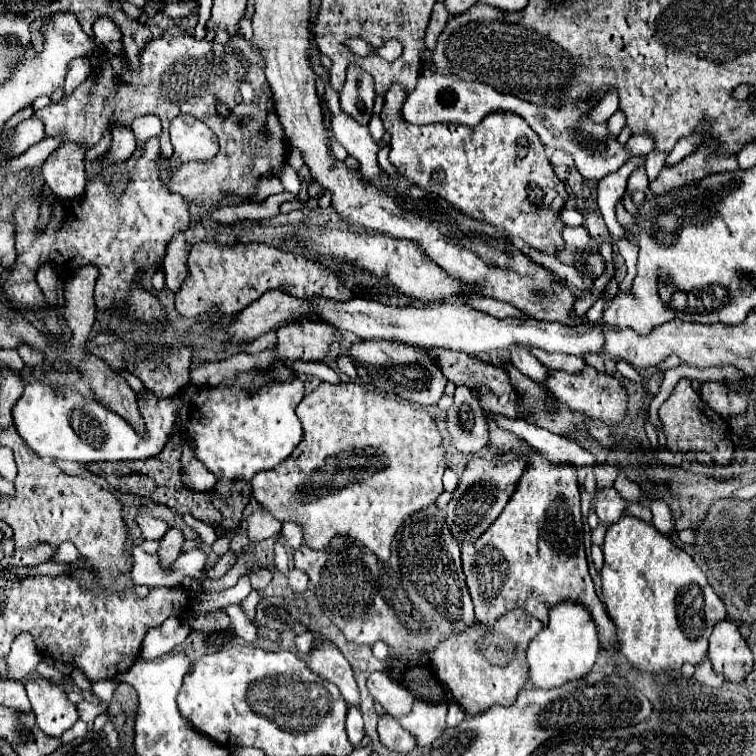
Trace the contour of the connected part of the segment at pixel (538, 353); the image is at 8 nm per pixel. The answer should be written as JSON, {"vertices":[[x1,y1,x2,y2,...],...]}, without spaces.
{"vertices":[[530,348,530,352,546,366,546,368,562,368,566,372,580,372,584,368,584,360,580,356,570,354,548,354,540,348]]}

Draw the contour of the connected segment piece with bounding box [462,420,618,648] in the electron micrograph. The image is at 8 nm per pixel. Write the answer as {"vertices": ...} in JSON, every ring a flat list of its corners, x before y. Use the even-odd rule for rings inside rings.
{"vertices":[[488,420,488,428,490,444,502,452,526,456,528,468,520,478,514,496,494,524,478,540,462,544,462,568,474,602,476,620,488,626,508,610,522,608,542,624,548,624,548,610,562,600,572,600,590,610,598,626,602,646,616,648,616,626,598,600,588,574,582,544,580,488,576,468,548,462,538,452,532,452,520,438,498,428,494,420]]}

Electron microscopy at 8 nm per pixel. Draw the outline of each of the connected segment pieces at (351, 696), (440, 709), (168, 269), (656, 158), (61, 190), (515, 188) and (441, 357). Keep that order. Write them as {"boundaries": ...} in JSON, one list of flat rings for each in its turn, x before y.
{"boundaries":[[[324,640,308,658,308,666,318,676,336,684,342,692,342,698,348,704,360,706,360,690,354,680,354,672,350,662,342,656,342,652,328,640]],[[416,700,412,712,398,720,406,730,410,730,416,736,418,746,426,746,444,732,446,710,448,710,446,704,432,704,432,702]],[[178,232,166,246,166,256,164,256,164,272,166,272,168,290,178,292,180,286,184,284,184,280,188,276,186,260,188,260,188,242,186,242,186,236,182,232]],[[652,150,652,152,646,156,646,172,648,172,648,178,650,178,650,180,654,180,654,178,658,176,660,168,662,168,664,162,666,162,666,156,668,156,668,152,664,154,664,152,658,152,658,150]],[[64,144,42,164,42,176,58,198,74,198,84,192,84,158,86,148,80,148,80,144]],[[392,84,382,108,384,128,390,132,390,162,400,174,426,188,432,196,448,200,476,220,518,236,536,250,558,250,562,240,560,210,568,198,562,180,544,156,538,134,512,112,492,112,482,124,470,128,460,124,414,126,402,120,400,108,408,92]],[[432,348,432,350,428,350,428,354,434,358,438,368,442,370,442,374,450,382,454,382,456,386,468,386,468,388,476,386,480,390,480,396,482,396,480,404,482,404,484,410,494,412,494,414,502,414,506,418,518,418,520,416,520,412,518,412,518,394,512,388,508,374,500,366,486,364,486,362,478,360,476,356,470,356,466,352,454,352,454,350,444,350,444,348]]]}

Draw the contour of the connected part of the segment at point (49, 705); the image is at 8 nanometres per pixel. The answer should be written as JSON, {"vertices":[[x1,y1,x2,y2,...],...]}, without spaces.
{"vertices":[[30,678,24,686,32,704,32,712,36,716,36,724,46,736,60,738,76,724,76,704,68,700,62,684,50,682,46,678]]}

